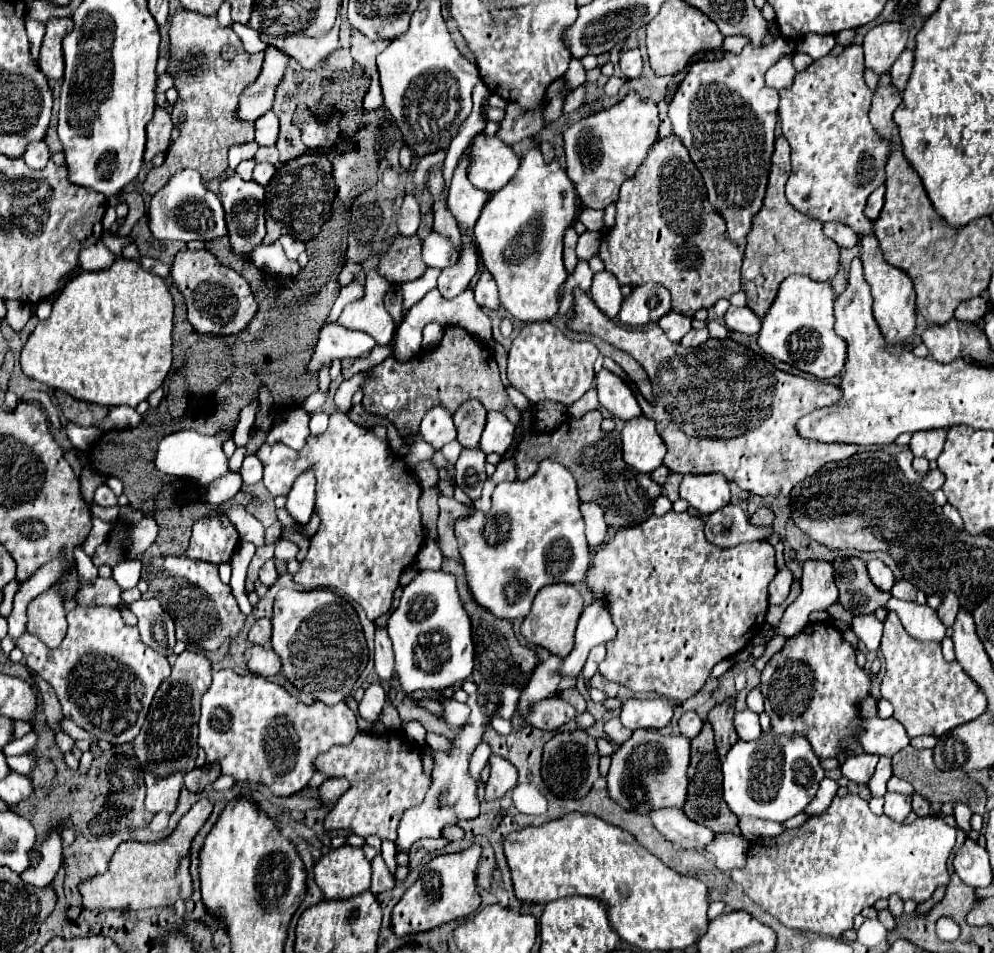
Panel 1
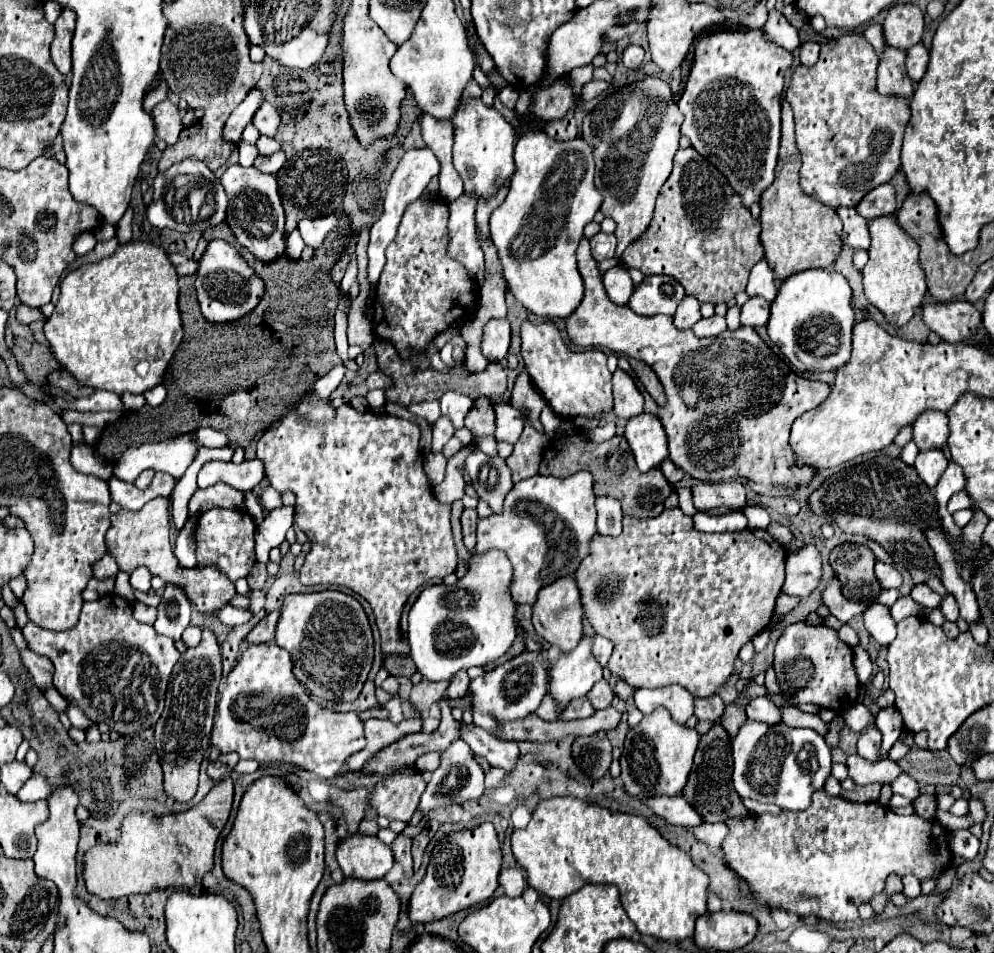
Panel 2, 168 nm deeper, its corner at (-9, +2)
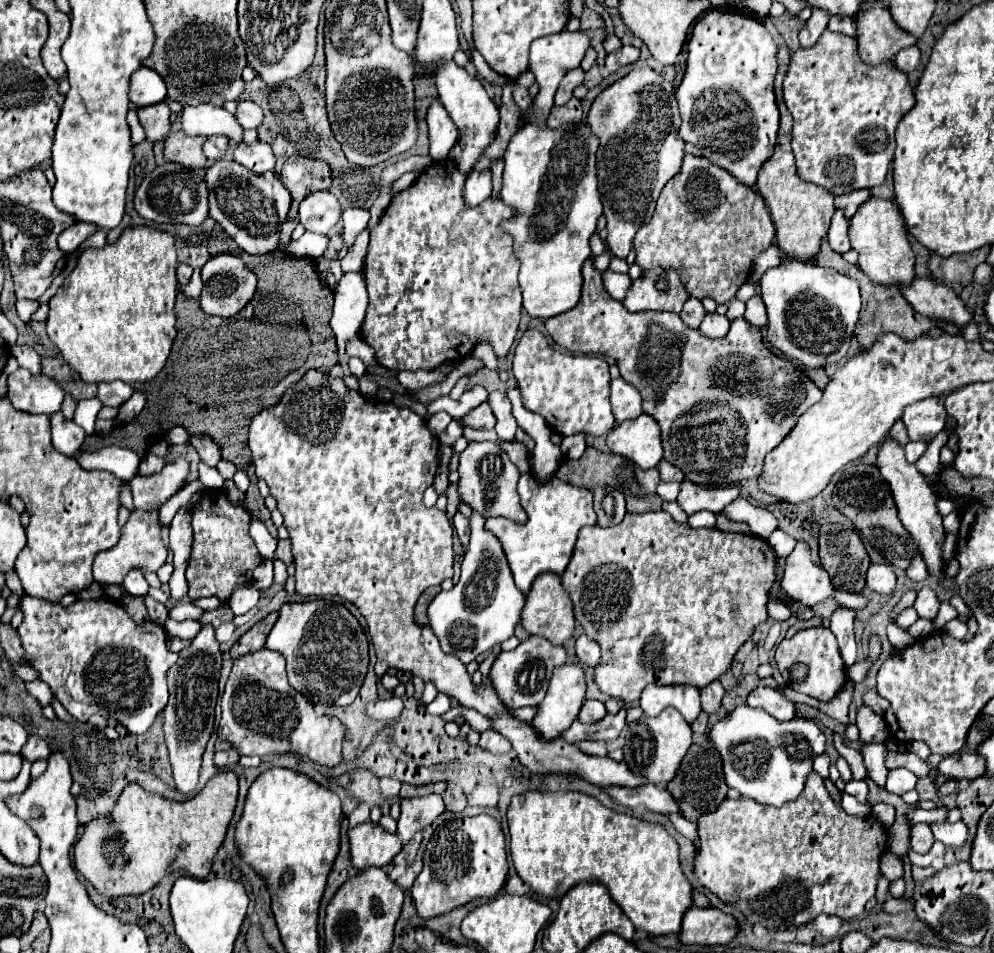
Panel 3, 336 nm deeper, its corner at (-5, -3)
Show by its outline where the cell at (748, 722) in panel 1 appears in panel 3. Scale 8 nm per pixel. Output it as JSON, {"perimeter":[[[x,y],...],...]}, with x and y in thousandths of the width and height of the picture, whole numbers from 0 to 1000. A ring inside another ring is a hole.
{"perimeter":[[[763,720],[755,730],[753,730],[755,741],[765,741],[773,745],[779,753],[783,756],[797,756],[801,751],[799,737],[793,735],[785,724],[773,722],[773,720]]]}

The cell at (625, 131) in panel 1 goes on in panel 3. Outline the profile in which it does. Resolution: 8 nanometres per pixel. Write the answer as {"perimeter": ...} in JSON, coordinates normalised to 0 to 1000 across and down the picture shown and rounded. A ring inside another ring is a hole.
{"perimeter":[[[638,67],[628,82],[600,101],[592,118],[592,130],[604,145],[602,191],[612,231],[610,254],[618,269],[630,271],[640,241],[654,233],[666,197],[684,180],[690,162],[690,149],[682,143],[684,118],[678,90],[660,73]]]}

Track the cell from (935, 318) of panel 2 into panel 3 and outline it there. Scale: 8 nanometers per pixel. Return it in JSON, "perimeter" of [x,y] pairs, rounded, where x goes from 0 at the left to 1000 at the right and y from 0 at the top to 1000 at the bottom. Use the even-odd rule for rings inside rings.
{"perimeter":[[[922,290],[918,298],[905,300],[905,306],[928,332],[956,336],[964,342],[972,342],[974,338],[978,338],[978,329],[972,325],[970,317],[960,308],[956,300],[948,296]]]}

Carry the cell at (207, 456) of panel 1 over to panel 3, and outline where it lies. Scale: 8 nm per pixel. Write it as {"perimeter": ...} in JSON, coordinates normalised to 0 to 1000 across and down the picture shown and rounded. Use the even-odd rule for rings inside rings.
{"perimeter":[[[107,468],[97,474],[80,472],[76,483],[85,493],[109,493],[123,504],[133,504],[141,487],[141,481],[137,474],[121,468]]]}

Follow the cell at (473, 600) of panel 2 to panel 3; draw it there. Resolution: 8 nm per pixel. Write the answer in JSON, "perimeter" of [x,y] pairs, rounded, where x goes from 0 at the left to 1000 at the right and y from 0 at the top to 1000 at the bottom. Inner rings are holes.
{"perimeter":[[[475,537],[473,554],[475,562],[465,590],[463,611],[451,621],[445,619],[431,636],[433,661],[445,674],[445,682],[457,686],[465,697],[475,695],[481,686],[513,669],[527,636],[527,623],[517,613],[503,567],[489,556],[487,544],[479,537]]]}

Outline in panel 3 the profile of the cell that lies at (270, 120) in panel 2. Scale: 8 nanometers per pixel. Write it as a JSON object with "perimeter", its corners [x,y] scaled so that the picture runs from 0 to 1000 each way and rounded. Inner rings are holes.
{"perimeter":[[[241,105],[235,124],[243,134],[260,134],[264,130],[264,113],[252,105]]]}

